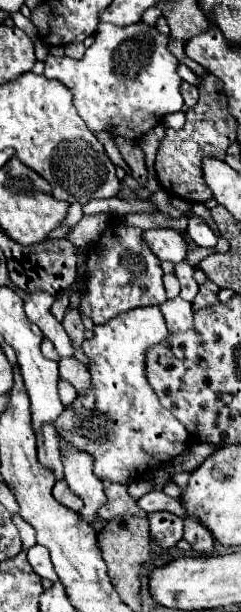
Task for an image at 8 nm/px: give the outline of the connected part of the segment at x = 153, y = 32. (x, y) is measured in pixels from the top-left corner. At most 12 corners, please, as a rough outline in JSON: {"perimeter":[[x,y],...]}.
{"perimeter":[[145,23],[45,57],[93,133],[141,139],[181,111],[179,61]]}

